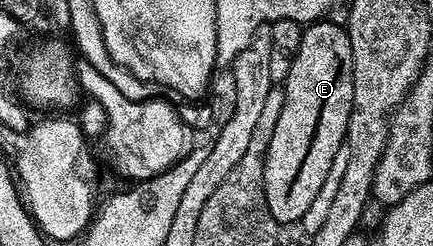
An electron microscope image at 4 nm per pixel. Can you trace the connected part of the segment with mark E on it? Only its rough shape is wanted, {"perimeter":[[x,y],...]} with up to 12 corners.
{"perimeter":[[344,24],[304,26],[265,152],[267,207],[311,207],[353,110]]}

